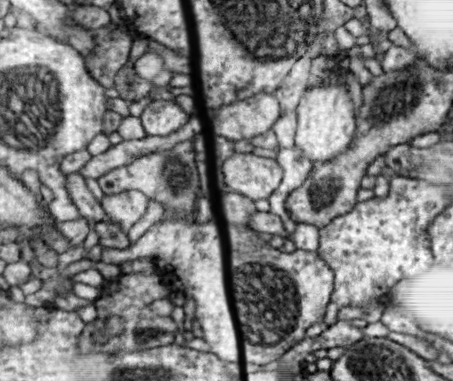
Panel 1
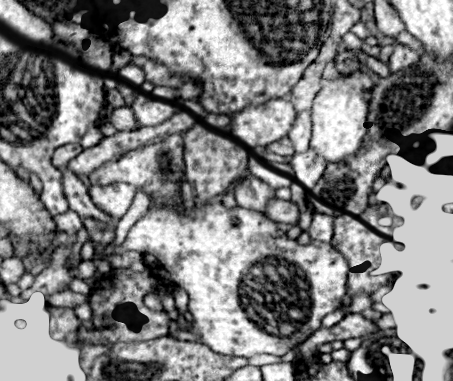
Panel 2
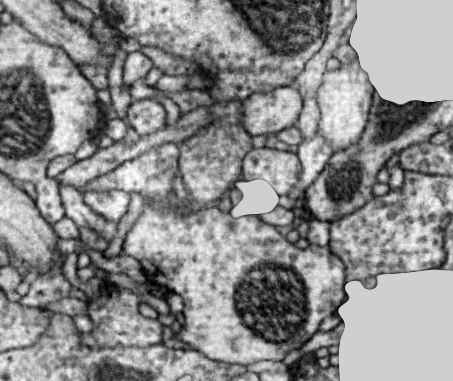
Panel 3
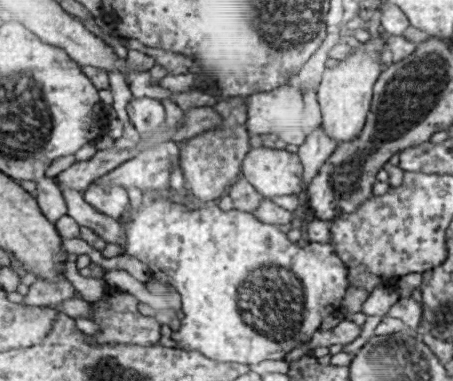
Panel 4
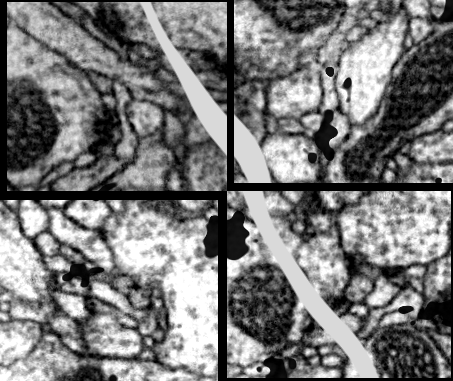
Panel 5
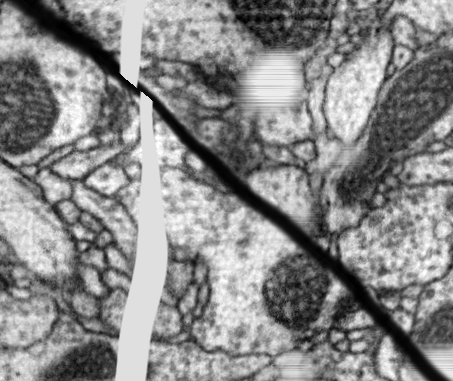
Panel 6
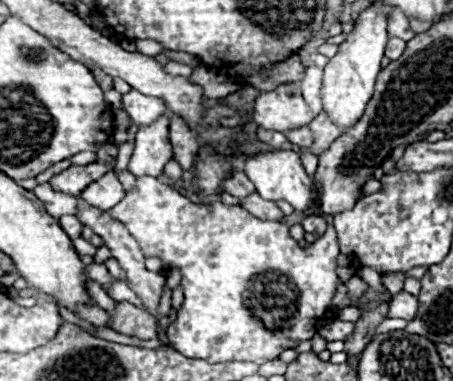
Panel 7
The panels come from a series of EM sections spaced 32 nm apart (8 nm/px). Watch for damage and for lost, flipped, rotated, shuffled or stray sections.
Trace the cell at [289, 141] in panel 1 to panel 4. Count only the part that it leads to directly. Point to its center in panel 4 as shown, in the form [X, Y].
[312, 115]

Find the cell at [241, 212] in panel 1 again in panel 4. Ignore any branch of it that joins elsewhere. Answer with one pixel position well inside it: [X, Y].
[246, 198]

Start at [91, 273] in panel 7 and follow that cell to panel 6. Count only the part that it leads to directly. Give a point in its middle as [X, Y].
[95, 257]

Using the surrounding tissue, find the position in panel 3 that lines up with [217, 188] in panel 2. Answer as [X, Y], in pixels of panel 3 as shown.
[213, 196]

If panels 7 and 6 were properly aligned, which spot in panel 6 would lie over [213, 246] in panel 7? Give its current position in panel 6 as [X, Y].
[244, 234]

